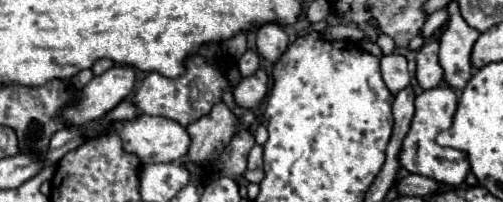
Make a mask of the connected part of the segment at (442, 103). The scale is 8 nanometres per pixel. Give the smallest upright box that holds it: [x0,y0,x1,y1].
[399,87,471,185]

